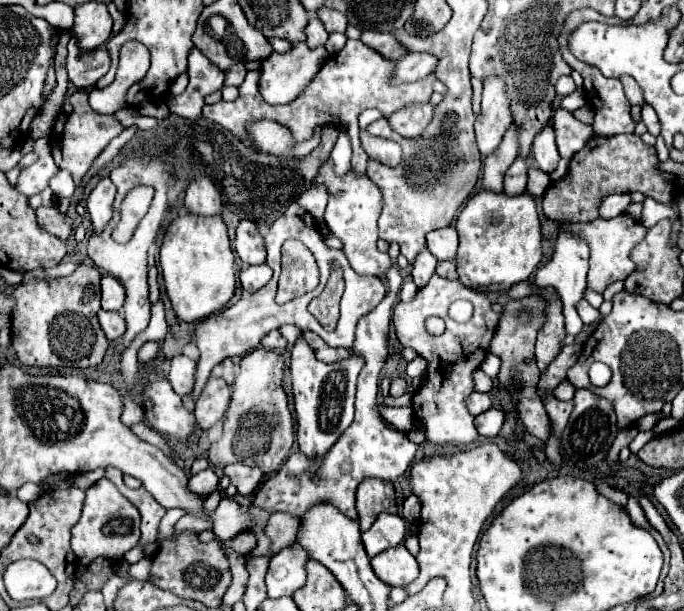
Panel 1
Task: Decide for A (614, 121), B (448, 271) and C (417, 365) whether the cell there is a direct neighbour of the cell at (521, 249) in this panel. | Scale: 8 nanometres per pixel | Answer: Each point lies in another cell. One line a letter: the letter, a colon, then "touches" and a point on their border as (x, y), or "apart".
A: apart
B: touches (457, 268)
C: apart

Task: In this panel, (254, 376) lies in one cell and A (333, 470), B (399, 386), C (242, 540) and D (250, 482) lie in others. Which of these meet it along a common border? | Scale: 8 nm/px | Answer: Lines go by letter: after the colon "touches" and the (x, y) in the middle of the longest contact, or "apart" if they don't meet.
A: touches (280, 467)
B: apart
C: apart
D: touches (245, 465)

